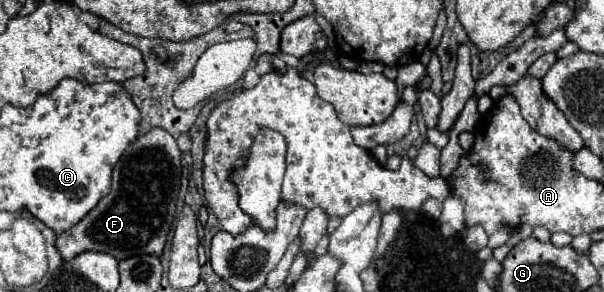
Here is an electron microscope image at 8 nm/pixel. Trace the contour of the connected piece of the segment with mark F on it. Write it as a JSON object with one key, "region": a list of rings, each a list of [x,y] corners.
{"region":[[[152,129],[138,137],[120,157],[112,173],[112,187],[106,197],[70,231],[56,237],[62,261],[70,261],[82,251],[102,251],[116,259],[134,255],[162,255],[170,225],[174,221],[180,189],[182,153],[170,133]]]}

